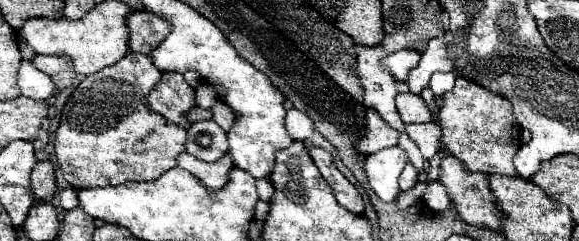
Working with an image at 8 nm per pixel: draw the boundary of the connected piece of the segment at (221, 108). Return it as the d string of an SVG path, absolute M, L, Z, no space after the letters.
M217 101L217 103L211 107L211 113L213 113L213 121L219 123L225 131L229 131L229 129L233 127L233 123L235 123L235 113L233 113L233 109L231 109L227 103Z

